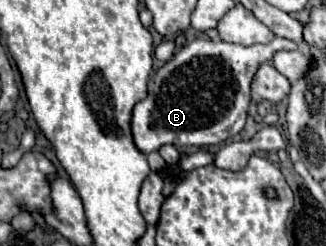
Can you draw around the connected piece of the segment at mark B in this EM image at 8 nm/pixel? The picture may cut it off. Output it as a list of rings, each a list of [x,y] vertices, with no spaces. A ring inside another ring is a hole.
[[[196,39],[184,45],[164,67],[160,67],[152,75],[148,83],[148,97],[138,101],[132,109],[130,127],[136,149],[140,153],[150,153],[158,151],[164,143],[170,143],[174,147],[210,147],[240,133],[246,123],[246,111],[250,105],[250,89],[254,75],[262,63],[272,63],[276,51],[280,51],[280,47],[276,47],[274,43],[242,47],[226,41]]]

